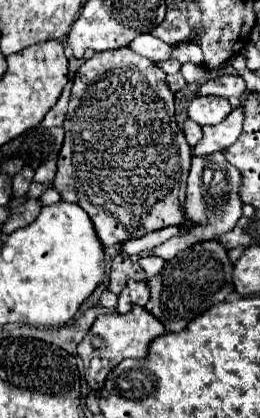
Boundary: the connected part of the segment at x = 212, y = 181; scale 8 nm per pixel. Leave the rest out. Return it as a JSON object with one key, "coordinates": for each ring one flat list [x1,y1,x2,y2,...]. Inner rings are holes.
{"coordinates":[[214,152,208,156,192,156,192,168,190,168,188,190,186,190,186,220,192,224,204,224,204,228,196,228,196,232,188,232,188,236,170,238,168,242,156,246,152,254,168,262,180,250,186,250,196,242,212,240,218,234,230,232,242,216,242,202,238,198,238,186,240,186,240,172,224,158,222,152]]}

